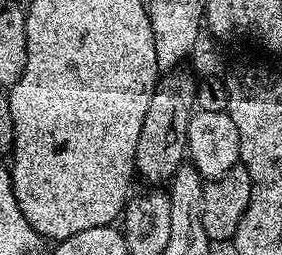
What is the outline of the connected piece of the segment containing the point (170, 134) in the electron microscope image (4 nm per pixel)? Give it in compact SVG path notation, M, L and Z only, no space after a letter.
M178 68L160 75L159 81L153 95L151 104L147 104L147 116L143 116L143 128L139 128L139 144L135 148L136 173L145 182L168 183L173 177L173 173L178 170L187 158L187 124L189 117L195 113L195 103L197 101L198 79L193 78L193 74L186 68Z

